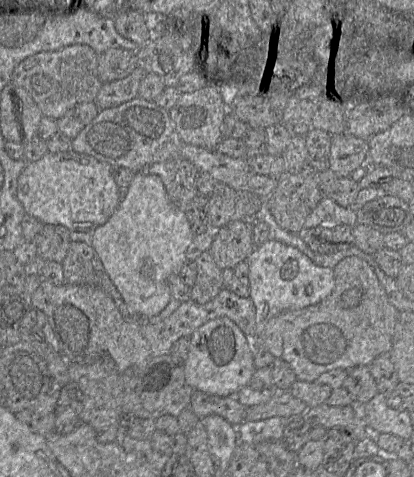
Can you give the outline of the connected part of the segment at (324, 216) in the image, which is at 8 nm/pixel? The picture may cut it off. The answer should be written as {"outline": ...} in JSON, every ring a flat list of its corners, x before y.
{"outline":[[330,197,325,198,309,215,305,228,323,226,325,223,354,227,357,224,356,210,354,207,342,207]]}

